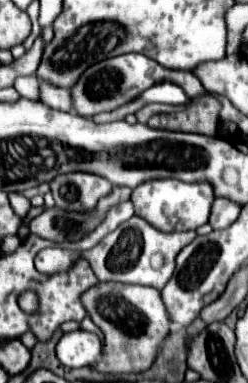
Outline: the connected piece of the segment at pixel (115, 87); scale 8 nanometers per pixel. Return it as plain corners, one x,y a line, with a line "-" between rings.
123,54
123,56
115,56
103,62
97,62
93,66
89,66
73,84
71,88
71,98
73,98
73,108
77,114
81,116
95,116
99,112
111,112
127,102
131,102
133,98
137,98
141,92
145,92
149,86
169,80
177,86
181,86
189,98
195,98
203,92
203,86
199,82
199,78
189,72
189,70
169,70
159,66
157,62
153,62
151,58
145,58
143,54

